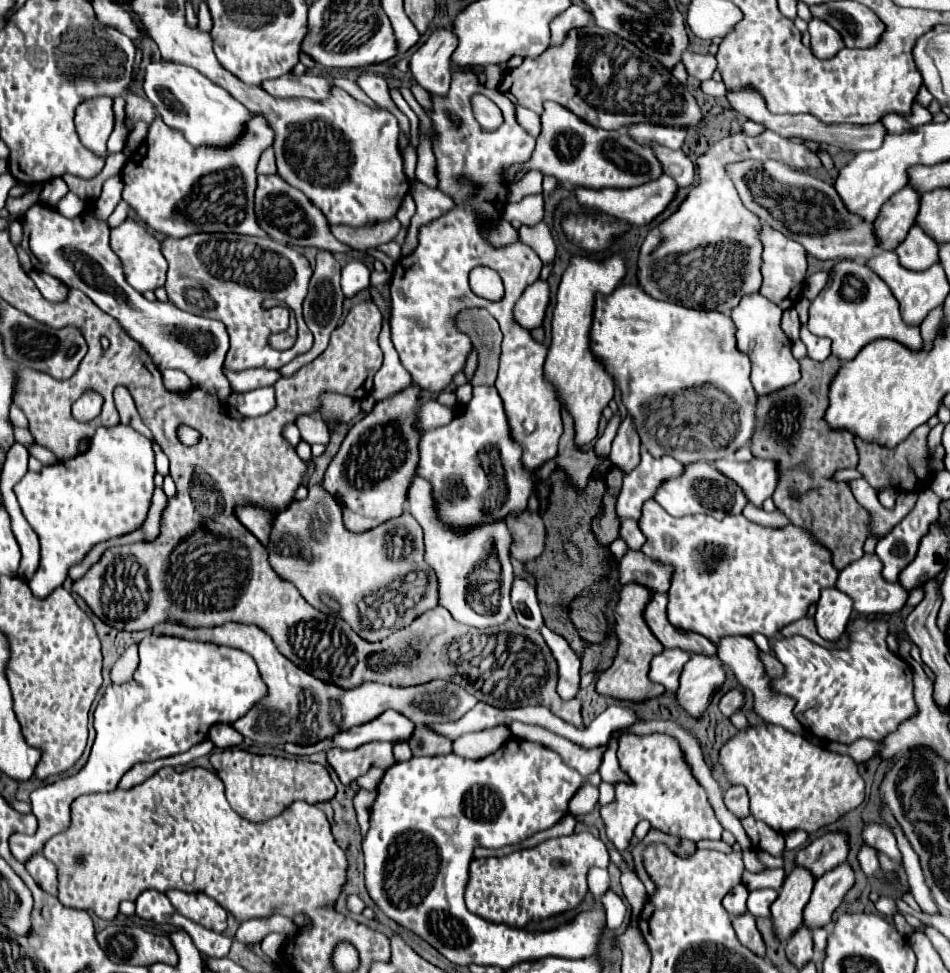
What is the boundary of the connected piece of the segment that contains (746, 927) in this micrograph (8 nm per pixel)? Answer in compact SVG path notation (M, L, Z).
M750 912L734 916L732 926L744 946L754 950L754 954L764 954L764 940L756 928L756 918Z

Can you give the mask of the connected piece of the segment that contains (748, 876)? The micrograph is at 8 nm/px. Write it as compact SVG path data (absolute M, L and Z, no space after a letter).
M784 868L778 870L766 870L766 872L744 872L742 882L746 882L748 890L756 890L756 888L774 888L780 890L782 882L784 882Z

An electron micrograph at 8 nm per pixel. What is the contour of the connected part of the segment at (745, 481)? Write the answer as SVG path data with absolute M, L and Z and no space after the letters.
M754 458L750 462L736 462L736 460L722 460L716 462L716 466L722 470L722 474L728 474L728 478L734 478L742 490L746 490L746 496L752 504L762 506L762 502L774 494L780 472L778 462Z

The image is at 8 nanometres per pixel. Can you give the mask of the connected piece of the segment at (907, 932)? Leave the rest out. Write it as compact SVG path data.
M897 912L893 917L893 921L895 924L895 928L904 937L909 937L914 933L914 928L906 922L904 916L901 913Z

